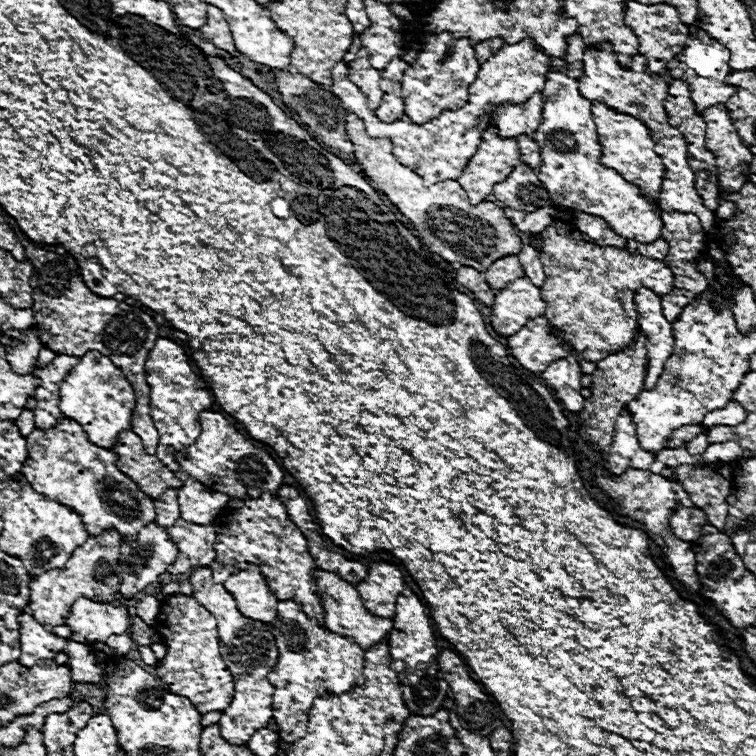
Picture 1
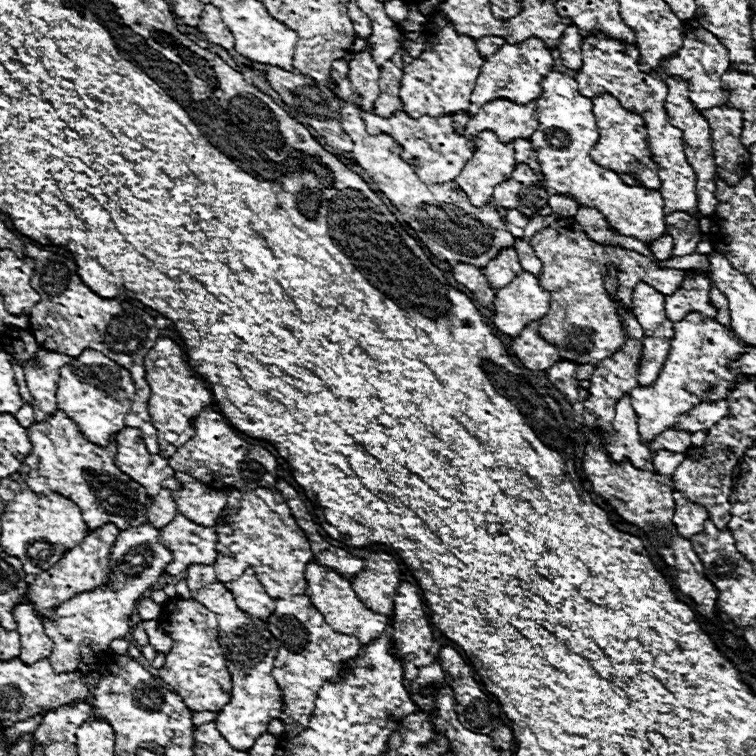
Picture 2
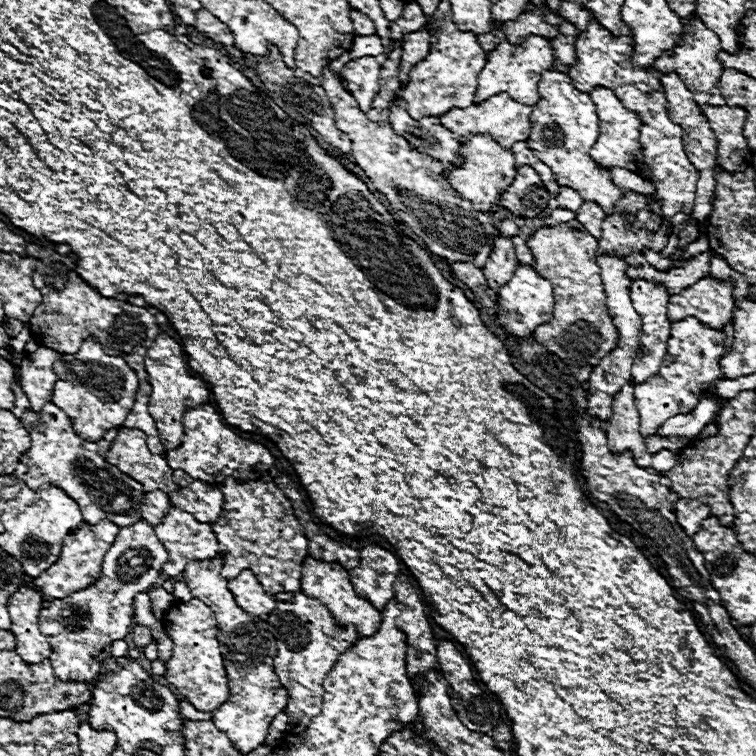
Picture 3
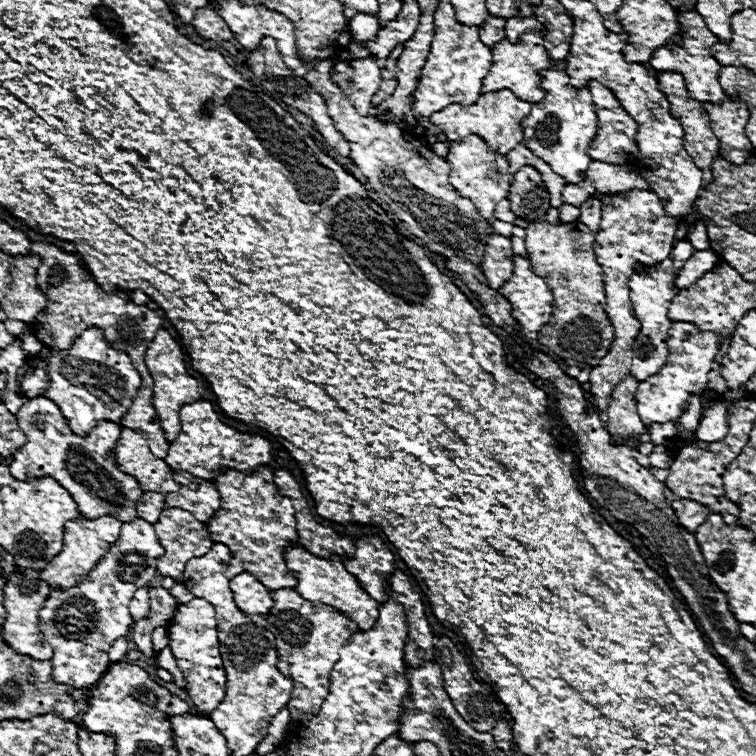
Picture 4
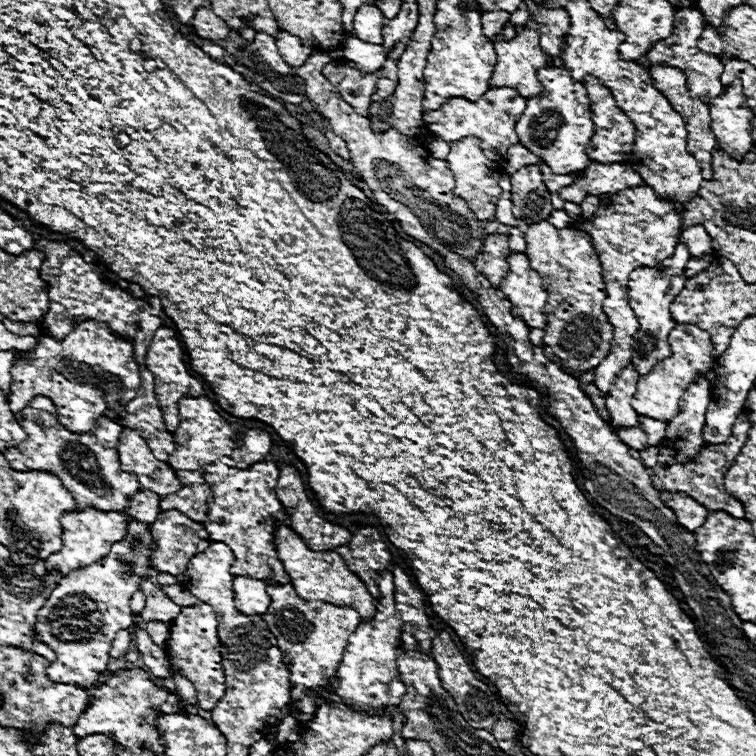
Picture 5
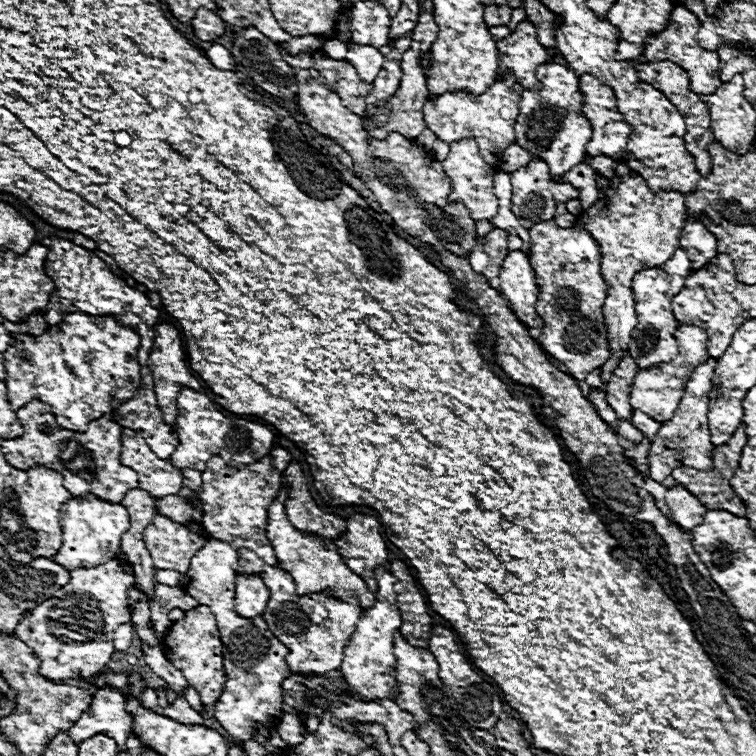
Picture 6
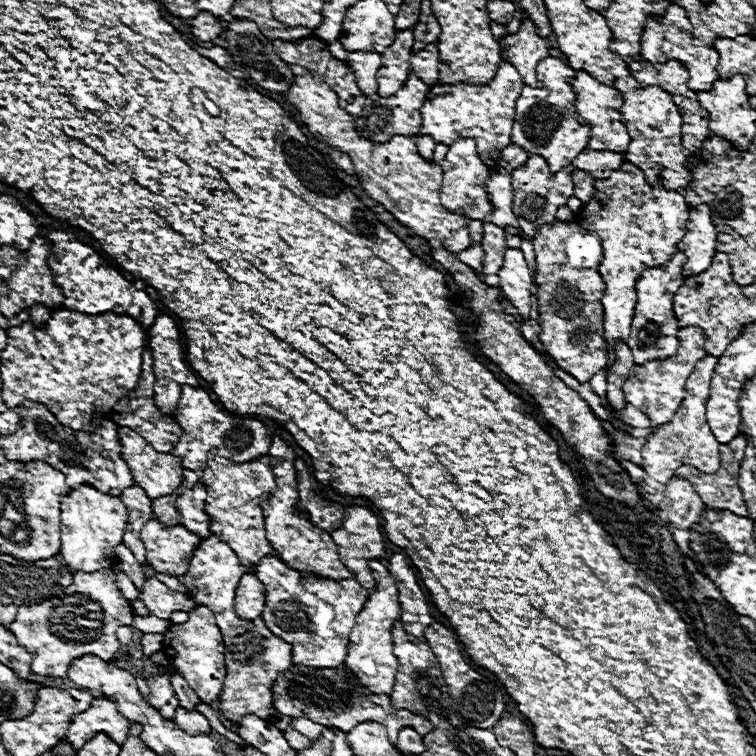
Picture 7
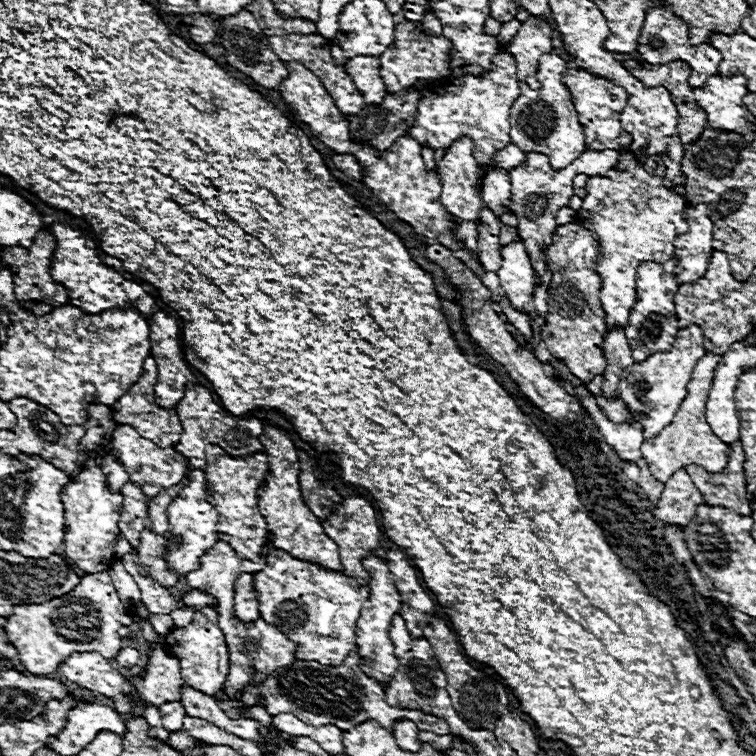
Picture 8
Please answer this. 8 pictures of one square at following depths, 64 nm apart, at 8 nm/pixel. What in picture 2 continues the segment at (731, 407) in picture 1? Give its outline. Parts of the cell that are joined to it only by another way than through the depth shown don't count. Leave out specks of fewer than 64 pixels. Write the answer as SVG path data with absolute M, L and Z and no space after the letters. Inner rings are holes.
M726 400L702 402L690 414L682 414L680 418L676 418L674 430L686 430L690 434L694 434L698 430L708 430L716 422L720 422L720 418L724 418L724 414L728 414L728 402Z

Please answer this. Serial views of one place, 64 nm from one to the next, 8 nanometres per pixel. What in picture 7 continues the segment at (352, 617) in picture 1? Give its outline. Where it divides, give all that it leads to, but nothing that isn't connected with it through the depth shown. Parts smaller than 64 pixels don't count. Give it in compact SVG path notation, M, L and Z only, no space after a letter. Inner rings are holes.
M270 434L270 436L272 436L272 444L270 444L268 456L270 456L272 472L276 476L276 490L270 498L266 498L260 504L264 510L264 520L266 520L266 538L270 540L272 548L280 552L284 562L290 562L290 566L296 566L296 570L306 570L306 572L314 572L316 576L326 576L326 578L336 578L336 580L354 578L348 572L348 568L340 562L338 546L334 544L330 534L314 526L310 522L308 512L300 512L296 508L298 504L298 484L296 484L296 468L294 468L296 454L280 436L276 434Z

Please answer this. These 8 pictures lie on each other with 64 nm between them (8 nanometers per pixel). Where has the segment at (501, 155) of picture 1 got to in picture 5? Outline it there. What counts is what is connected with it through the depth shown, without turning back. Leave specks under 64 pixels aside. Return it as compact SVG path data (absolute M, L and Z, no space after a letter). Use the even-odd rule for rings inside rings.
M462 138L460 142L452 142L446 162L448 162L448 168L454 174L454 182L456 182L454 194L466 200L468 208L476 214L476 218L492 220L494 214L496 214L496 204L498 204L498 198L500 198L500 192L502 192L498 188L498 180L502 176L502 172L498 170L498 164L484 158L476 138Z

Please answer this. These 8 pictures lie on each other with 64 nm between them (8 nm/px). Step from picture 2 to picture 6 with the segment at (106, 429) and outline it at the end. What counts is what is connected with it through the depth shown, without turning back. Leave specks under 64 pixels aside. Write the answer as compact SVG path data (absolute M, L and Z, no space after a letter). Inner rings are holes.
M64 314L58 326L40 336L12 334L14 344L4 352L6 396L16 412L30 400L42 400L52 406L60 426L86 432L92 420L110 414L120 402L132 398L140 386L138 348L140 336L120 326L112 316Z

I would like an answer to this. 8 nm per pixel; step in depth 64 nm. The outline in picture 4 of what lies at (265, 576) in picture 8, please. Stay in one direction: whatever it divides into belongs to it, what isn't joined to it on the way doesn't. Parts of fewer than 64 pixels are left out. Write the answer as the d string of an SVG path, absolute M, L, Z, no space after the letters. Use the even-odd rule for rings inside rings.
M282 588L272 590L274 606L266 614L270 632L276 636L276 648L280 650L280 670L292 680L292 696L288 702L290 716L296 724L312 720L328 694L330 672L340 660L340 650L348 638L358 630L356 622L336 608L320 602L304 600L296 590Z

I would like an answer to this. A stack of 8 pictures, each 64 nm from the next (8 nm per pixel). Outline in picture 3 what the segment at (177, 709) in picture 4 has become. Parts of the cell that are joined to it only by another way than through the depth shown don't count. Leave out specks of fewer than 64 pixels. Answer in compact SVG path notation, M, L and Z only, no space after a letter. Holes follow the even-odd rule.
M180 701L179 713L187 720L211 720L212 718L211 713L198 711L186 701Z

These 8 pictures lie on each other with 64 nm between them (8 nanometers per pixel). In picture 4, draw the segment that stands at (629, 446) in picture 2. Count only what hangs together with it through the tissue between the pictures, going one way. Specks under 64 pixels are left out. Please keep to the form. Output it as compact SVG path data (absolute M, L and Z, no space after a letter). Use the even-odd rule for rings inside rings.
M628 374L610 396L608 404L608 432L612 434L614 442L624 442L626 438L638 438L642 432L646 432L638 412L636 412L636 384L638 380Z

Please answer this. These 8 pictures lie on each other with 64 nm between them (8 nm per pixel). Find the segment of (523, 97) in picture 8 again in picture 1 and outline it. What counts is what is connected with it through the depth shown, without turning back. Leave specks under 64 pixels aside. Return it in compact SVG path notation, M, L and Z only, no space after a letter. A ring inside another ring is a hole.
M548 72L542 94L542 122L532 138L542 152L538 178L542 180L550 196L558 198L558 202L570 210L580 210L604 218L608 226L624 238L636 240L640 244L658 240L662 230L660 206L642 196L638 186L626 182L612 168L606 168L598 162L600 140L590 112L592 102L588 102L578 92L578 80L562 72Z

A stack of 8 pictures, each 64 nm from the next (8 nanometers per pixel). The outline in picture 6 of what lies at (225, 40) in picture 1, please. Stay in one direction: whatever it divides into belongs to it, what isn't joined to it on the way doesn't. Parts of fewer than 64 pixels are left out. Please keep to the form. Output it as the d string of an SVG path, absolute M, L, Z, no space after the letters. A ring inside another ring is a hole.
M198 10L190 24L194 28L194 34L204 42L212 42L226 32L226 24L208 10Z

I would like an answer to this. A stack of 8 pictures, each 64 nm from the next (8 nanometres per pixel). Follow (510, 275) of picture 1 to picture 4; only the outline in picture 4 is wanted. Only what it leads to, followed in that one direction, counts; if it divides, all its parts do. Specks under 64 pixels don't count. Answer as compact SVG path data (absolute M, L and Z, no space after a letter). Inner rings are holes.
M492 234L486 242L486 252L480 268L488 278L488 284L498 290L512 274L512 242L506 236Z

